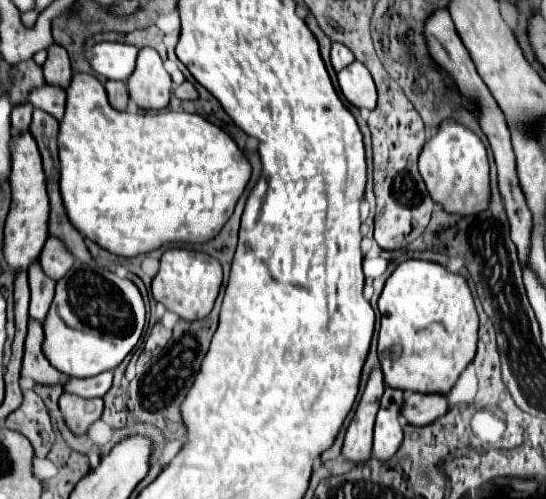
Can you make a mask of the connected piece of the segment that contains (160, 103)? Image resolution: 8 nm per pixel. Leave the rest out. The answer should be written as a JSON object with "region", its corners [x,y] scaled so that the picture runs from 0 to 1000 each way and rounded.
{"region":[[[266,94],[266,98],[255,102],[251,138],[233,158],[233,182],[236,182],[236,198],[262,222],[291,222],[291,218],[302,218],[310,210],[310,198],[313,198],[313,154],[299,138],[299,122],[295,122],[295,114],[291,114],[291,106],[284,98]]]}

